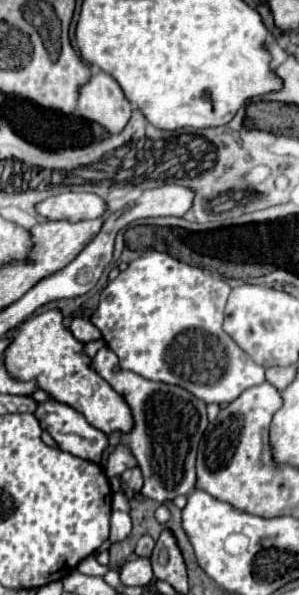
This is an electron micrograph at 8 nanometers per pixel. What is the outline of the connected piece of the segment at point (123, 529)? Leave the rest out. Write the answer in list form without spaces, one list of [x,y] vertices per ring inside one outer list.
[[[113,510],[109,540],[111,542],[119,542],[119,540],[127,538],[129,532],[131,532],[131,518],[129,518],[129,514],[127,512],[119,512],[119,510]]]

